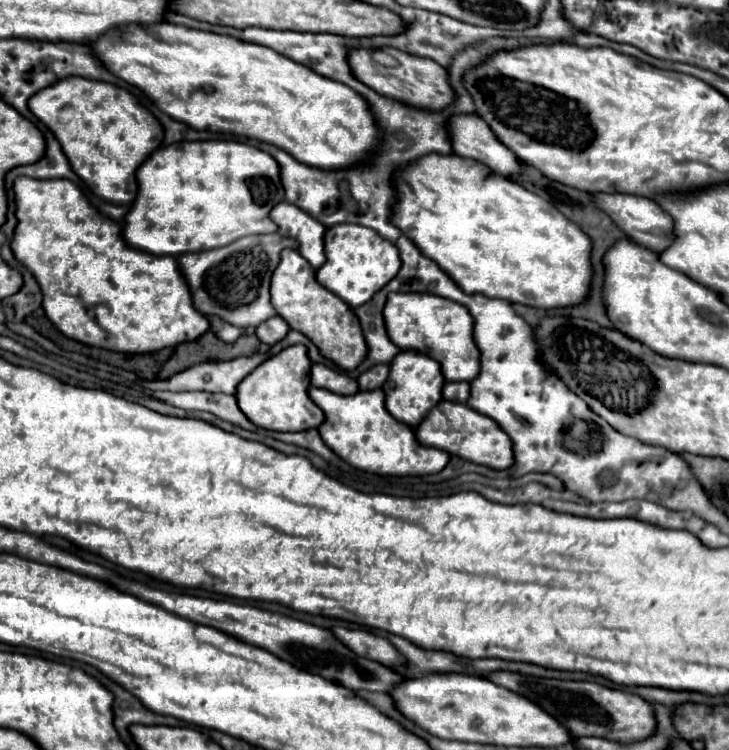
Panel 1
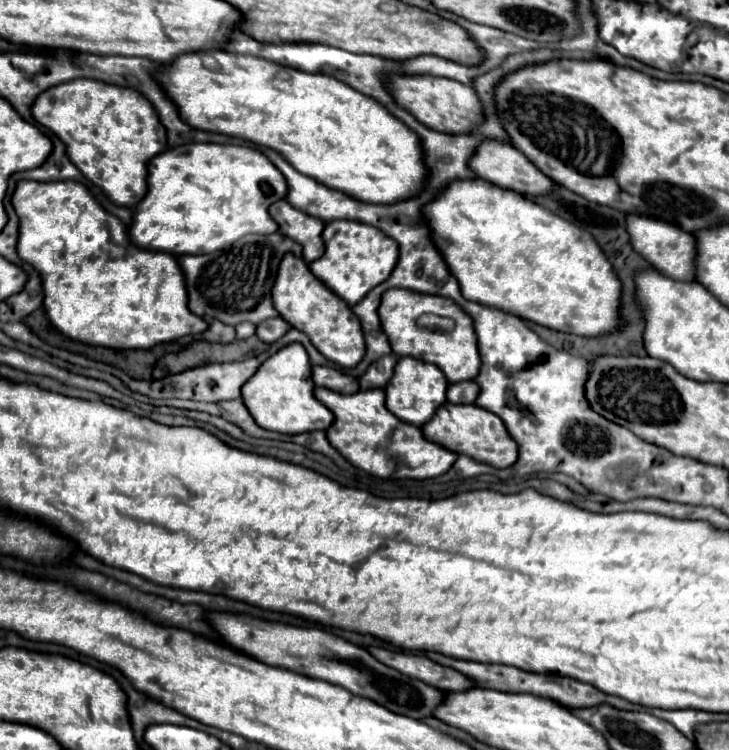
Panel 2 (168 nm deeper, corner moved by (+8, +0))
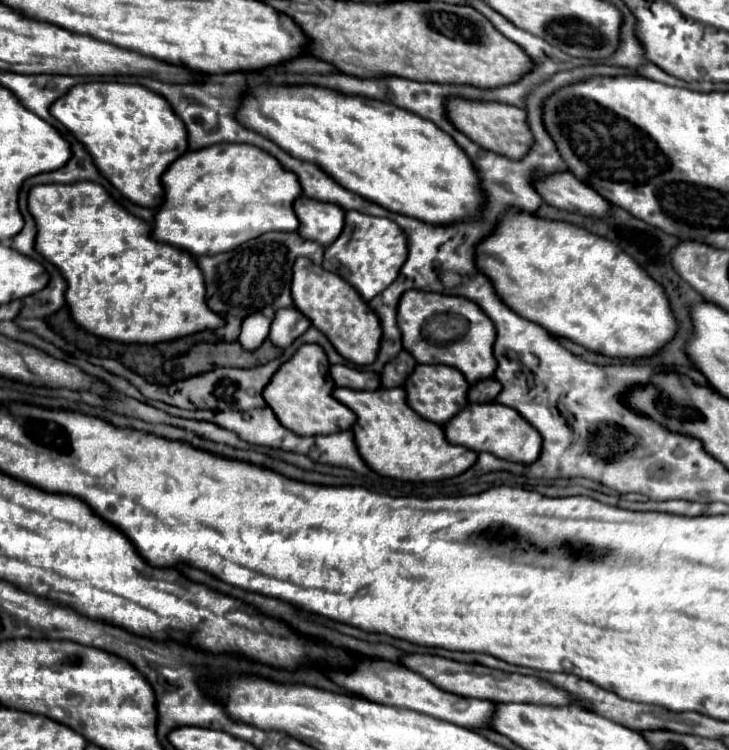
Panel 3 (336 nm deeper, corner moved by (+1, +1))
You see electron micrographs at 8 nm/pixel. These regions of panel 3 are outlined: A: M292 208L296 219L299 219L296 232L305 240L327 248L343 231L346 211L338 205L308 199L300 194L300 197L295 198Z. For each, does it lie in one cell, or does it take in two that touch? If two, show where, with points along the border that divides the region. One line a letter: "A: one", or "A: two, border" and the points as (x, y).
A: one

